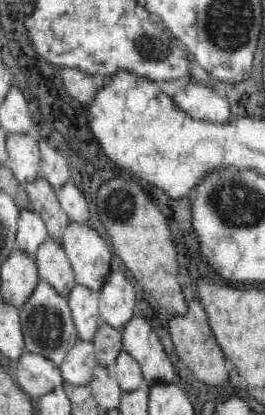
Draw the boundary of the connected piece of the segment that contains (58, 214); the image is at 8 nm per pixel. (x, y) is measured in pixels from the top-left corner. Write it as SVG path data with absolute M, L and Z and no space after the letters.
M39 176L34 182L26 184L24 189L30 201L30 209L38 212L46 225L48 235L62 246L64 230L70 220L69 216L62 210L56 190Z

